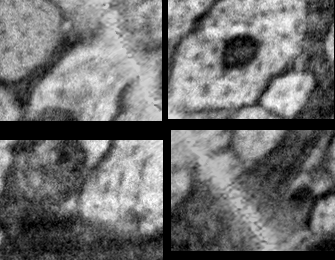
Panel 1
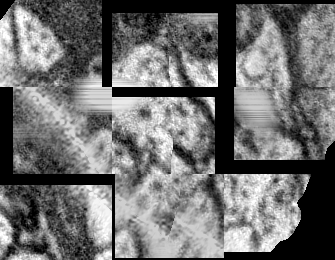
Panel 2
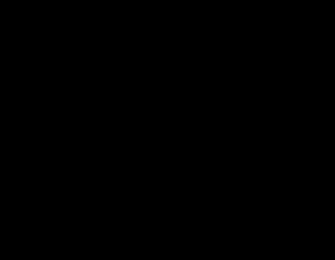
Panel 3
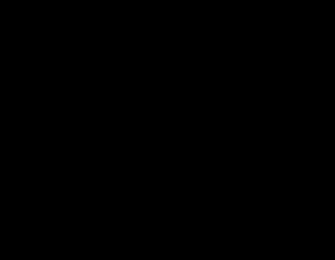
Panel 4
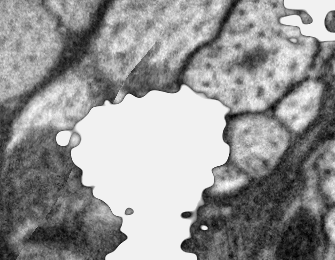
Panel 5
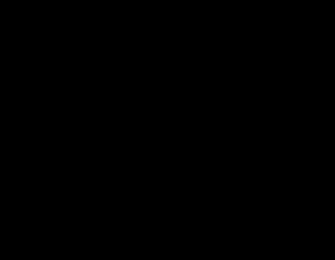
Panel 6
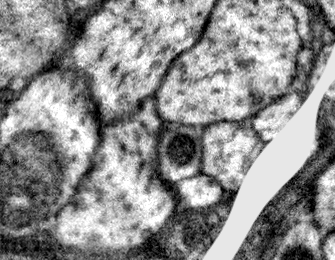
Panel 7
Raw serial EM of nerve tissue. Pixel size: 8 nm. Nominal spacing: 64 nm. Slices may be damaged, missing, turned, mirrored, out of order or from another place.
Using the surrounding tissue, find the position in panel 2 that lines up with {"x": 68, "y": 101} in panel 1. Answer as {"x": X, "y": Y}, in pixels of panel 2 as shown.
{"x": 251, "y": 53}

